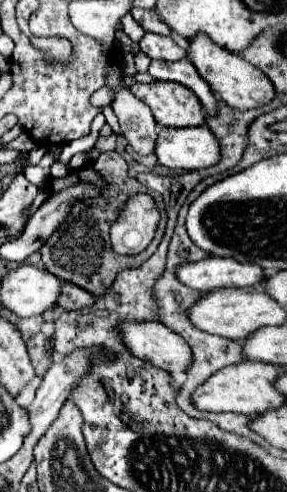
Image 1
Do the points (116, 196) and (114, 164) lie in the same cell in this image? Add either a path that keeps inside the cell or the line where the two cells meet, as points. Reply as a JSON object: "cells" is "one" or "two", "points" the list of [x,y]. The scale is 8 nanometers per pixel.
{"cells":"one","points":[[117,180]]}

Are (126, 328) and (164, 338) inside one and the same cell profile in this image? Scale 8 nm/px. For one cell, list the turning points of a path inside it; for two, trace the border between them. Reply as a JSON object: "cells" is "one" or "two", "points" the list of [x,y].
{"cells":"one","points":[[145,338]]}

